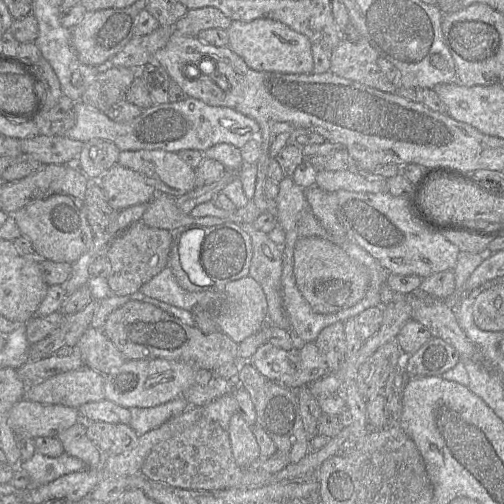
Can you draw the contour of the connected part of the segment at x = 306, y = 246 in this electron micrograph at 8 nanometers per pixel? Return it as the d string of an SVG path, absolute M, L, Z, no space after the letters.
M299 237L294 247L293 274L298 289L312 310L319 314L332 314L358 303L365 295L369 277L367 269L360 266L339 245L320 237Z

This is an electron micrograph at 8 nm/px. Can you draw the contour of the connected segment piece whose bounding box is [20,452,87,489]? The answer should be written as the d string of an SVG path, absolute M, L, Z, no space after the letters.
M35 452L29 460L21 462L20 468L30 477L27 488L35 489L63 475L86 470L87 466L81 459L66 453L52 458Z

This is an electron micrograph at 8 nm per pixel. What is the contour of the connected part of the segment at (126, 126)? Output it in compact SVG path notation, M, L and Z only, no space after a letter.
M195 98L165 104L153 104L128 122L115 122L105 113L87 107L78 101L73 104L76 114L75 125L64 136L83 143L95 139L108 140L120 151L161 149L177 153L192 149L204 152L211 146L227 143L241 149L252 137L260 132L258 123L229 107L210 106Z

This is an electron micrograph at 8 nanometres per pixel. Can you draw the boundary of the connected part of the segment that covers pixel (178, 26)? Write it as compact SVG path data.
M215 7L190 9L174 26L177 33L196 37L201 31L210 28L227 30L232 20Z

